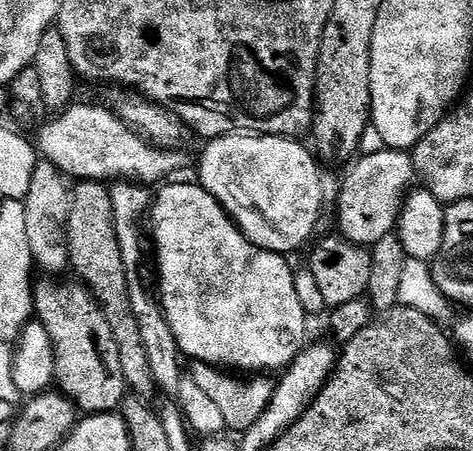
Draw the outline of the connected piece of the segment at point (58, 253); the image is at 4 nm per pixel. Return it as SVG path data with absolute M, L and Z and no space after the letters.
M35 163L30 183L21 200L19 213L24 218L25 237L32 253L34 266L45 273L59 273L68 268L65 224L68 217L70 190L62 174L52 163Z

